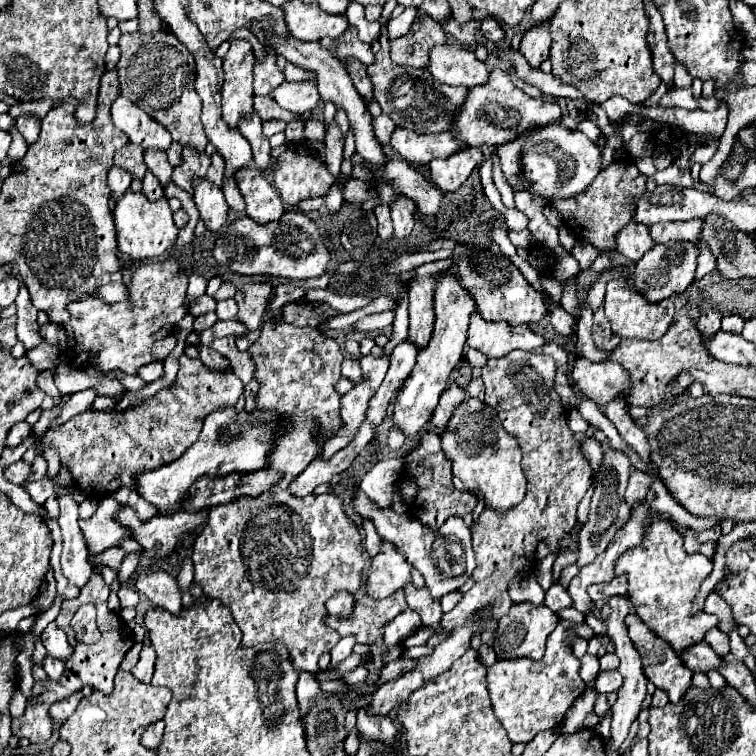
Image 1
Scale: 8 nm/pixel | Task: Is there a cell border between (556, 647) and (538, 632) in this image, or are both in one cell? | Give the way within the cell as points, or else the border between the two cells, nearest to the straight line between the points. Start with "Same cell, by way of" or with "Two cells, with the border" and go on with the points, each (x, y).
Two cells, with the border (498, 659), (542, 660), (549, 636), (552, 635), (556, 625), (559, 625), (560, 619)

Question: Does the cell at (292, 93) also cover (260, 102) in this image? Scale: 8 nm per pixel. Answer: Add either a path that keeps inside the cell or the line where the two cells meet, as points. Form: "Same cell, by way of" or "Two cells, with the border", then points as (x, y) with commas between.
Two cells, with the border (272, 97), (277, 101), (277, 104), (279, 104), (279, 106), (286, 108), (287, 110), (289, 110), (289, 112), (292, 112), (293, 114), (303, 116)

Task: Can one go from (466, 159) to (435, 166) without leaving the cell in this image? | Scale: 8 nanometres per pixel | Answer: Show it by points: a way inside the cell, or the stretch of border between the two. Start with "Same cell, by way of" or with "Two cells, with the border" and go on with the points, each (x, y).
Same cell, by way of (452, 167), (438, 169)

